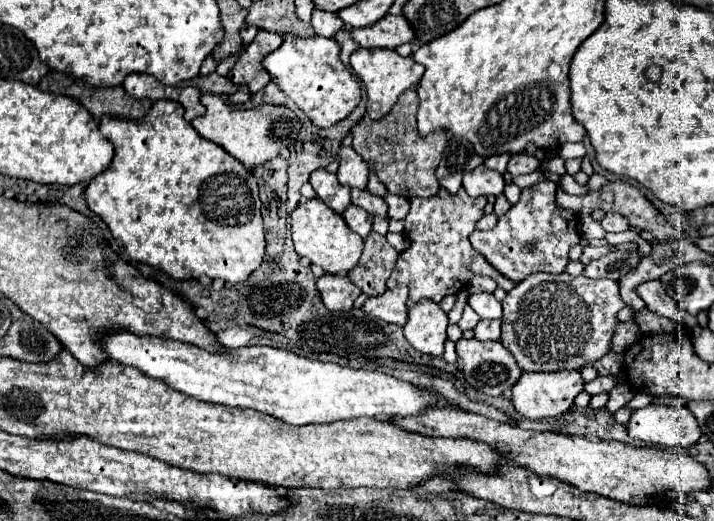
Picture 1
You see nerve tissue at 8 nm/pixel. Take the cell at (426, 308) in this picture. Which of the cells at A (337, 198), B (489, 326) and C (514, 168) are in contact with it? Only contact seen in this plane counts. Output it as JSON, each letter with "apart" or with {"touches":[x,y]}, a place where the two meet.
{"A":"apart","B":"apart","C":"apart"}

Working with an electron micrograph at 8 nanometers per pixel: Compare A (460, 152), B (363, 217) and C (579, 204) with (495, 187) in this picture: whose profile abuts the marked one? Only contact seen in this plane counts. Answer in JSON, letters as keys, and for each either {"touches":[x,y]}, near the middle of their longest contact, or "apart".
{"A":{"touches":[469,171]},"B":"apart","C":"apart"}

